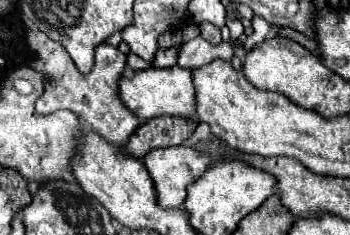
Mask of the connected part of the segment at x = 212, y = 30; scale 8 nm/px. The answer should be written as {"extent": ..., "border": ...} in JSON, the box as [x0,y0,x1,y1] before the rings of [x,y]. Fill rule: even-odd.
{"extent":[199,22,221,44],"border":[[[201,22],[199,30],[201,30],[201,38],[205,38],[207,42],[211,42],[211,44],[219,44],[221,42],[221,32],[219,32],[219,28],[215,24]]]}

